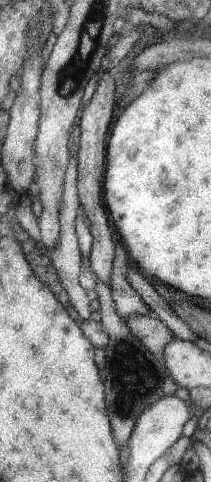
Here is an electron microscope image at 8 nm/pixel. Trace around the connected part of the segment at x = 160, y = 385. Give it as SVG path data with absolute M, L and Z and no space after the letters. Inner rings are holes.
M97 278L94 290L100 301L101 323L108 335L108 344L104 349L107 405L110 409L111 427L114 429L119 447L122 448L127 445L139 414L160 397L175 393L178 385L171 377L164 359L152 354L129 329L126 319L117 313L110 287Z

